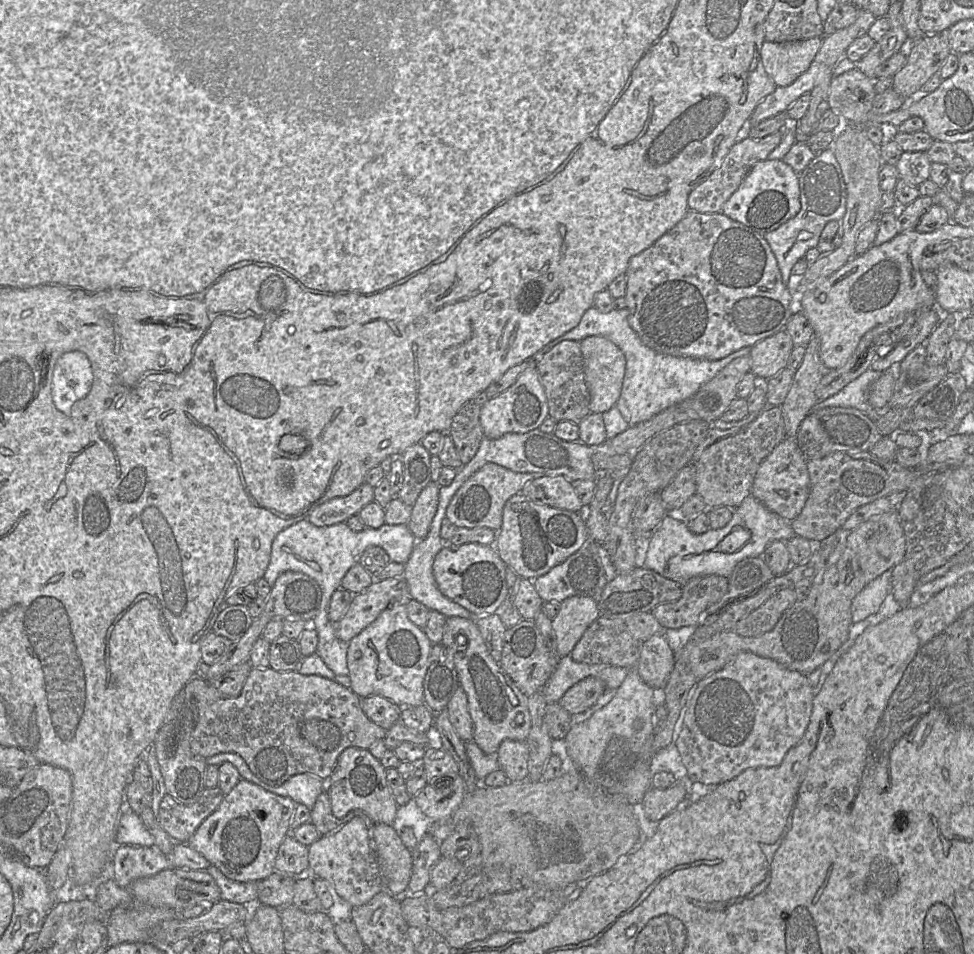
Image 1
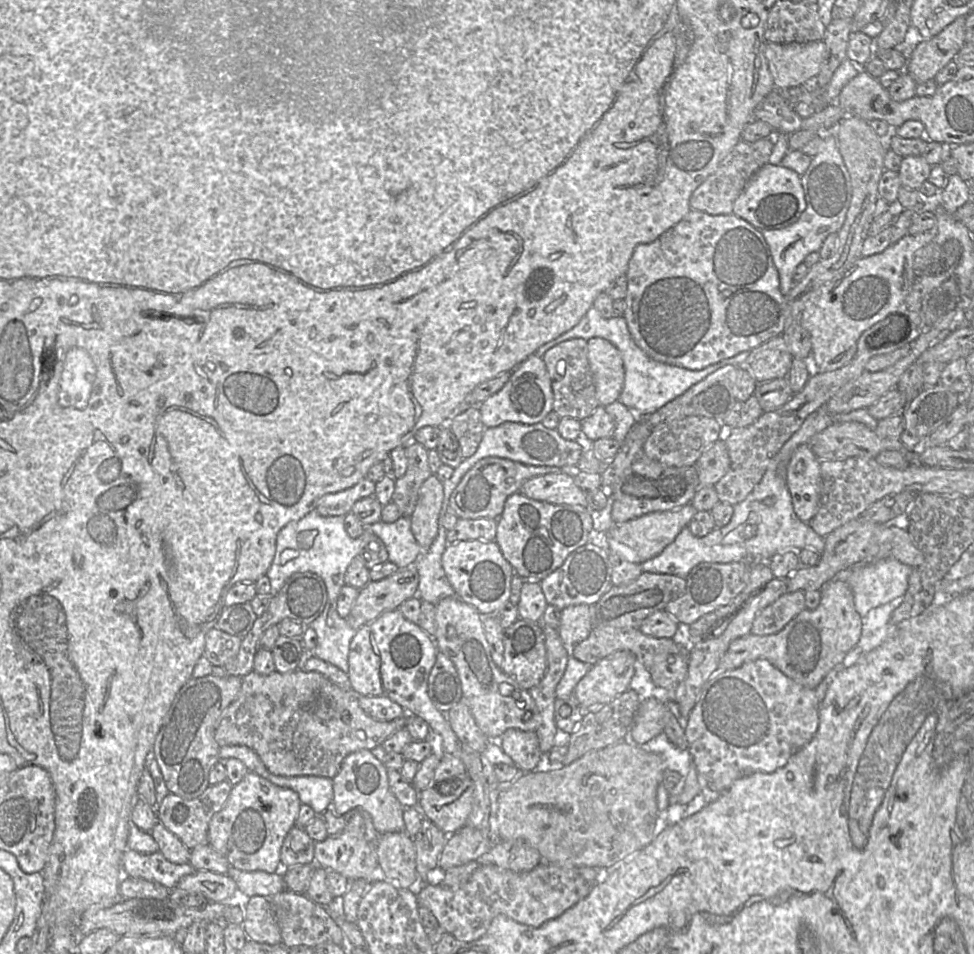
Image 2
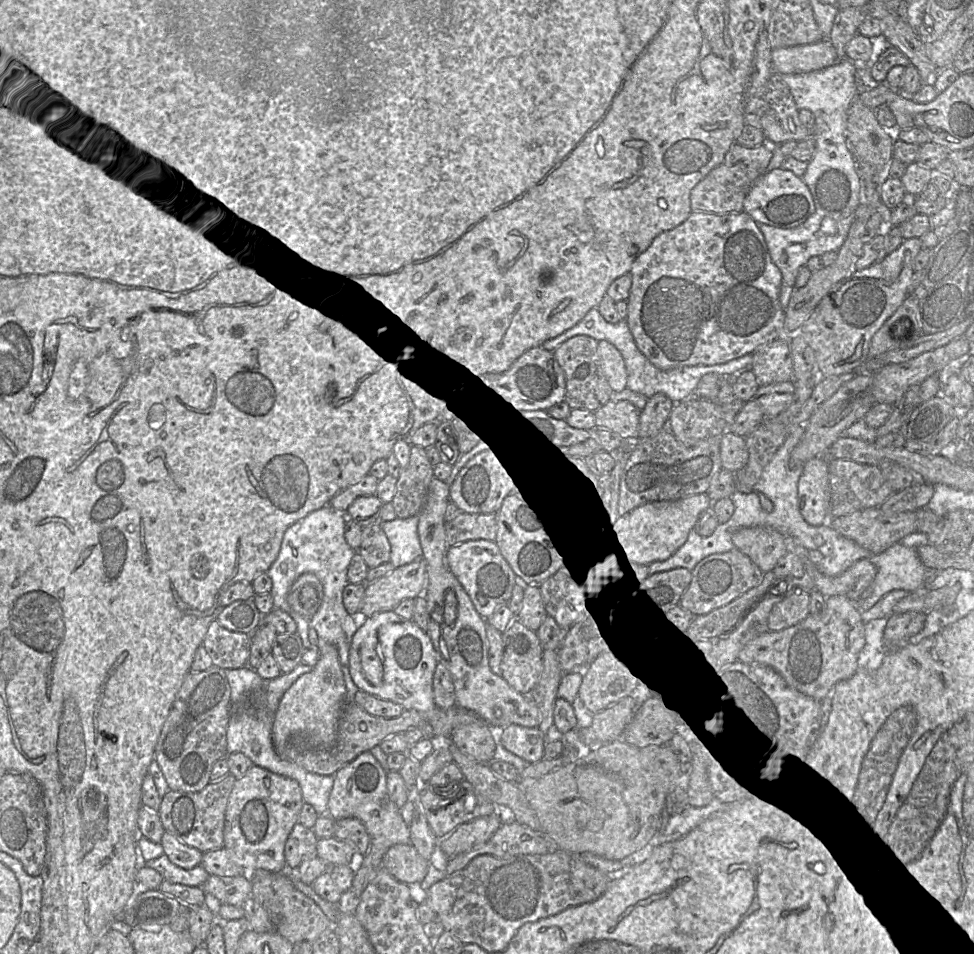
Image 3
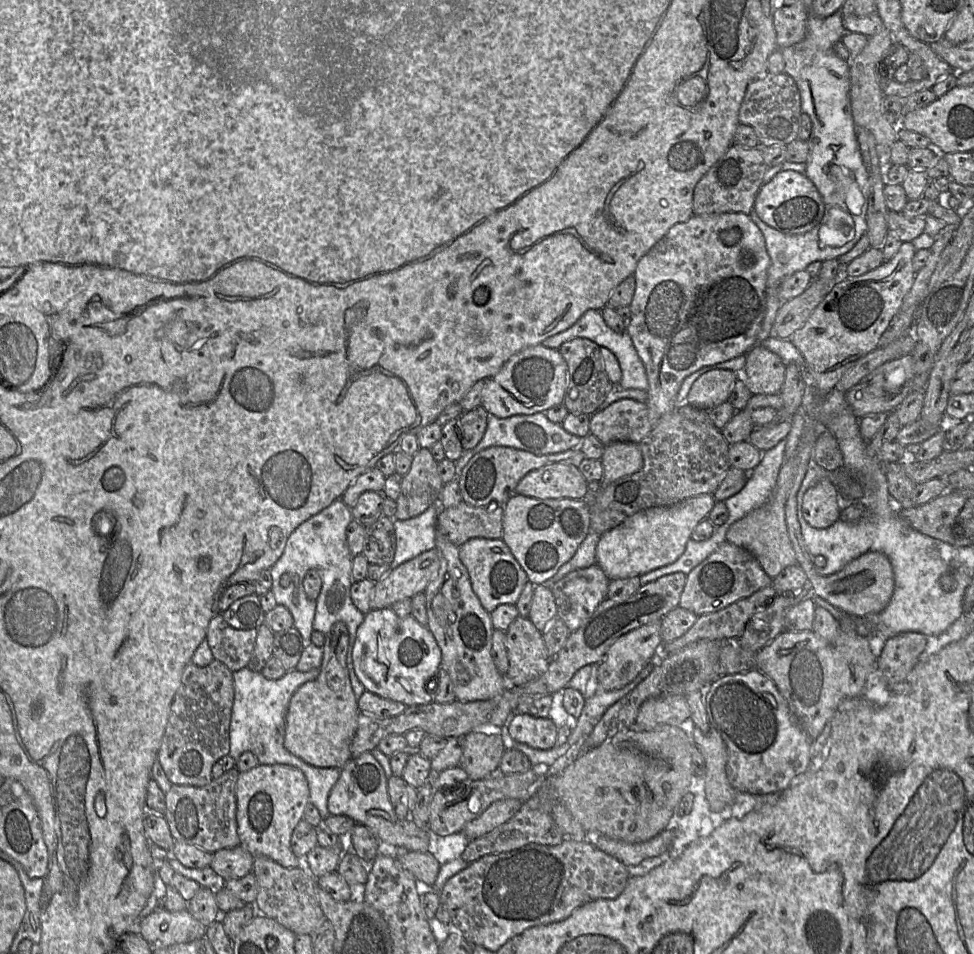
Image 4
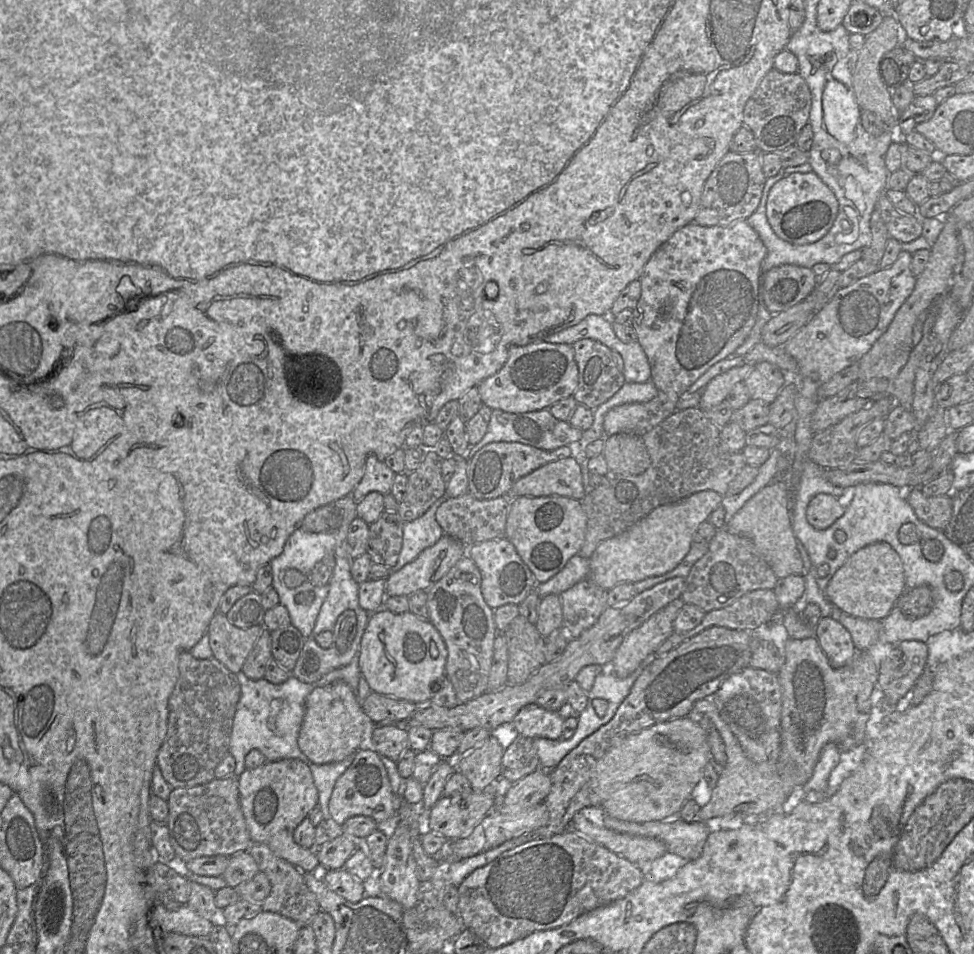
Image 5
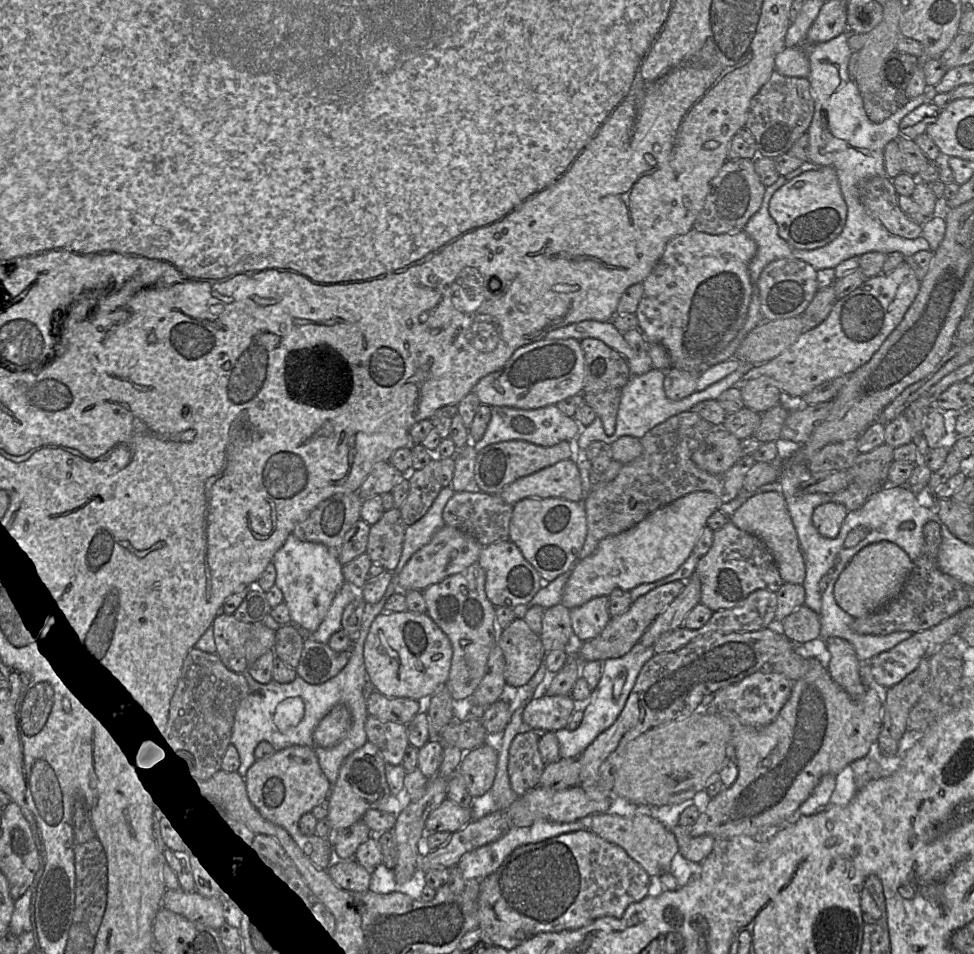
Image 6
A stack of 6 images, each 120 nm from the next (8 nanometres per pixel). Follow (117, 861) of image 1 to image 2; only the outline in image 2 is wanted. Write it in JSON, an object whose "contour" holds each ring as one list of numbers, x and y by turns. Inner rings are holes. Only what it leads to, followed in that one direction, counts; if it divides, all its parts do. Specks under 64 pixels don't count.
{"contour":[[129,848,122,856,122,870,123,876,156,882,170,890,182,877,196,871,190,863,174,864,168,861,159,850,143,854]]}

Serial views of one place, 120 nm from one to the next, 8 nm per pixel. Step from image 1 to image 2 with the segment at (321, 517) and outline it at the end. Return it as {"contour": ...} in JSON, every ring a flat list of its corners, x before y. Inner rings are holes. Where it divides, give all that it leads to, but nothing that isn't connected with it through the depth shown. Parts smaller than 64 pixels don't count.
{"contour":[[364,478,351,488,327,494,318,501,315,510,323,517,345,516,358,500,375,495,375,484]]}

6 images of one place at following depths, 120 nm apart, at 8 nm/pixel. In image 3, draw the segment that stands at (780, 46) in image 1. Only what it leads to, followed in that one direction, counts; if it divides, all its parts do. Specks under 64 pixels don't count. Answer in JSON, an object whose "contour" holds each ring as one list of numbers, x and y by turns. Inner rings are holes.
{"contour":[[828,39,772,49,773,73,800,74,817,71,837,63,836,50]]}

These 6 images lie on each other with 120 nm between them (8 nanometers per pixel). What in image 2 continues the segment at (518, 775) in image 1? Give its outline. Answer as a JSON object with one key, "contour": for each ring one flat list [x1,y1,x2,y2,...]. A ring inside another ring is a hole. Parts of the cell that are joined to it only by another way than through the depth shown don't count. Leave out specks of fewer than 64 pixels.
{"contour":[[511,728,501,735,498,742,521,773,538,769,546,760,546,756,541,752,535,731]]}

